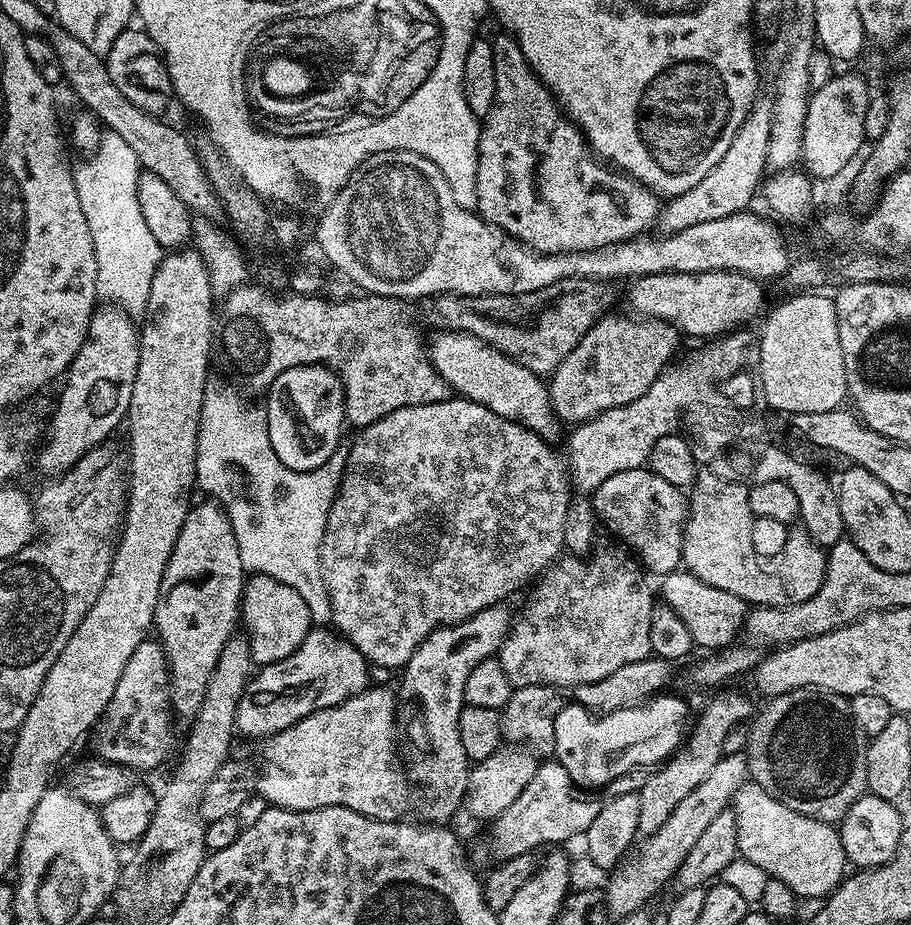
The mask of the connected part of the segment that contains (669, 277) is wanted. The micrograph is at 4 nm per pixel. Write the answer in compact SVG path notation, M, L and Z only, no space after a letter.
M663 272L637 276L631 284L628 304L637 317L665 320L685 337L716 338L743 325L743 320L752 320L760 311L759 316L765 311L765 285L759 279L744 276L741 272Z

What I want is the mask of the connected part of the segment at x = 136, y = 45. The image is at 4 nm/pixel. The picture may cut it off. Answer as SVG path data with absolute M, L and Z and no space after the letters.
M129 26L125 28L122 34L118 34L118 38L114 38L112 49L106 53L106 63L110 74L110 82L114 82L114 86L118 86L118 90L122 90L122 94L126 94L126 98L130 98L130 102L134 106L138 106L138 110L148 112L152 116L160 116L167 110L168 103L173 103L172 79L168 73L168 67L164 65L163 55L149 38L148 33L139 27Z

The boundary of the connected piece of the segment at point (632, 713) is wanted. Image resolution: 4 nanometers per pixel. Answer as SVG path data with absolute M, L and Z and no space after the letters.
M657 694L641 704L622 710L614 710L605 716L595 716L580 704L565 703L564 709L554 718L554 759L570 774L577 789L600 788L608 784L612 776L624 776L635 768L659 766L688 739L694 723L694 711L680 696Z

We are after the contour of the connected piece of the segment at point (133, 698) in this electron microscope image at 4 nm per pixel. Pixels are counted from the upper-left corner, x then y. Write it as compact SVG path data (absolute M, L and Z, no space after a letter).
M149 638L141 642L134 654L130 654L130 662L126 662L122 678L118 678L114 698L110 698L108 709L94 732L95 755L110 764L148 772L172 752L172 720L168 659L164 657L164 647L159 639Z

